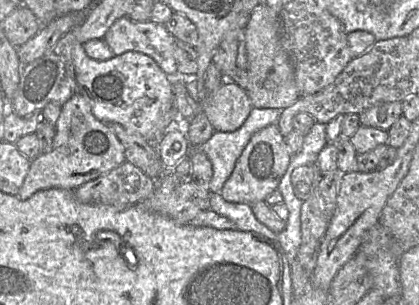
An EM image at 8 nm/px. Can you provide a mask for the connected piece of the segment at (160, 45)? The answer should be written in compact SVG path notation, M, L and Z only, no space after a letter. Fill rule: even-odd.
M122 17L108 29L104 41L116 56L129 51L140 52L151 57L169 77L179 76L174 57L176 38L164 24L152 20L135 22Z

